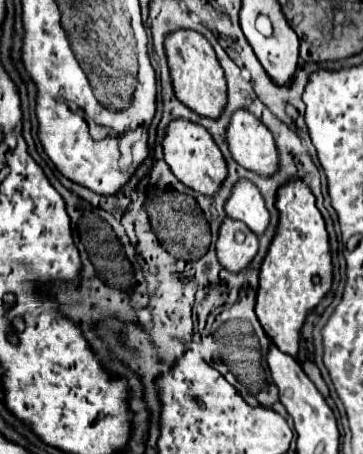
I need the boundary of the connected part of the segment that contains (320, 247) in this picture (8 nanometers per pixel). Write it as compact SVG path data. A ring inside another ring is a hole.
M291 181L279 189L277 235L263 259L255 313L277 349L297 359L301 327L307 315L323 301L333 285L333 263L325 221L305 183ZM319 277L319 283L313 281Z

